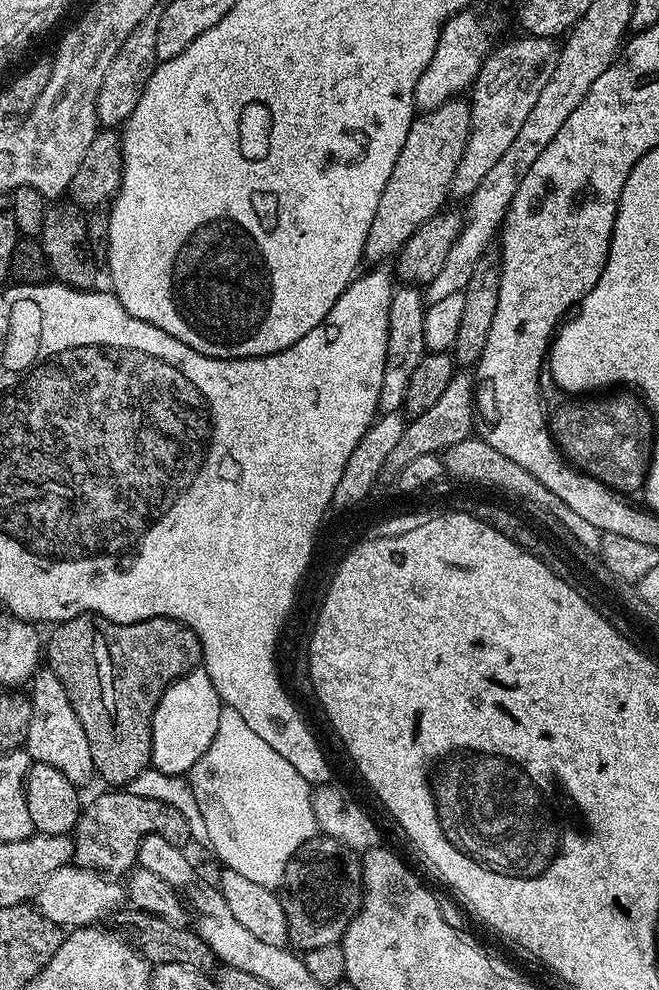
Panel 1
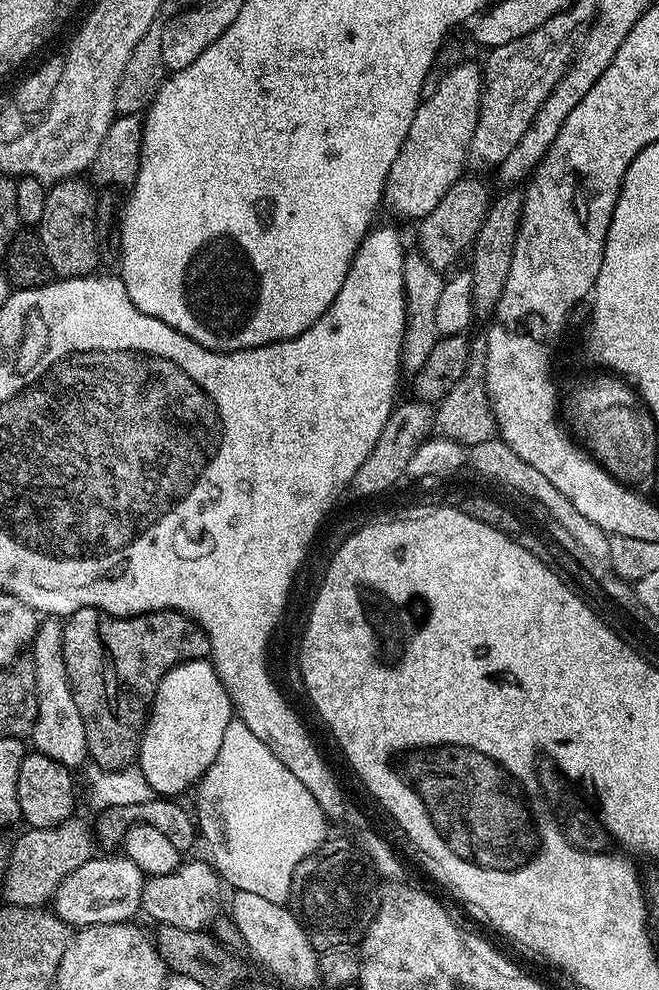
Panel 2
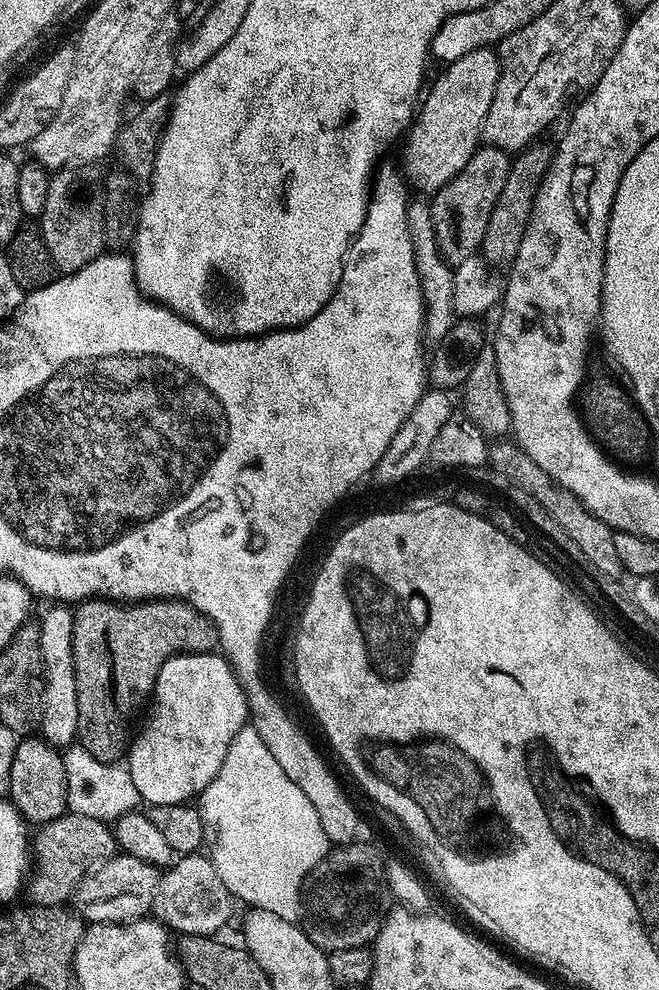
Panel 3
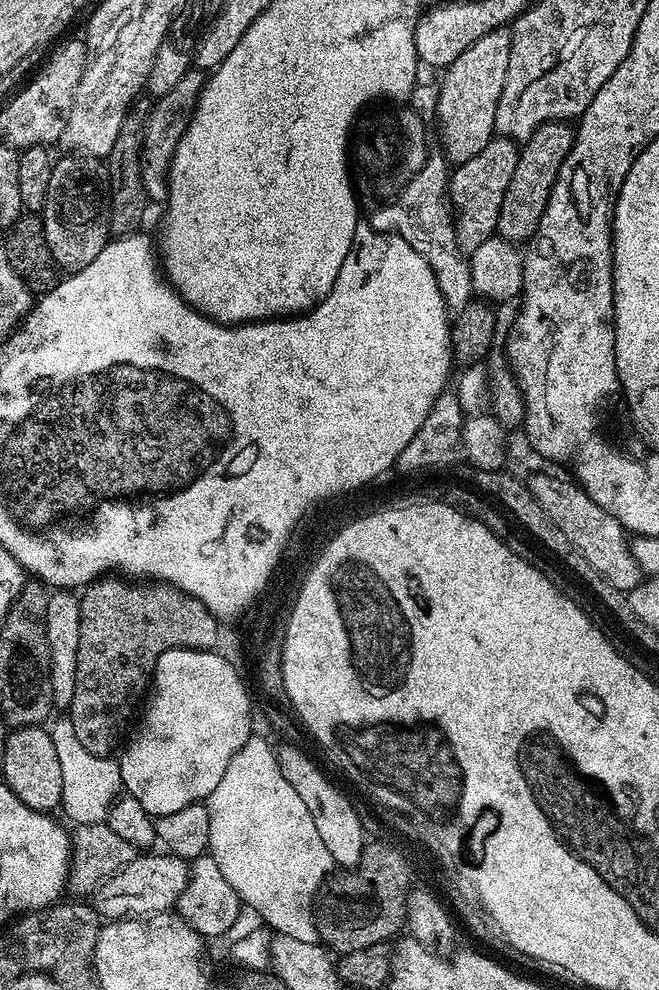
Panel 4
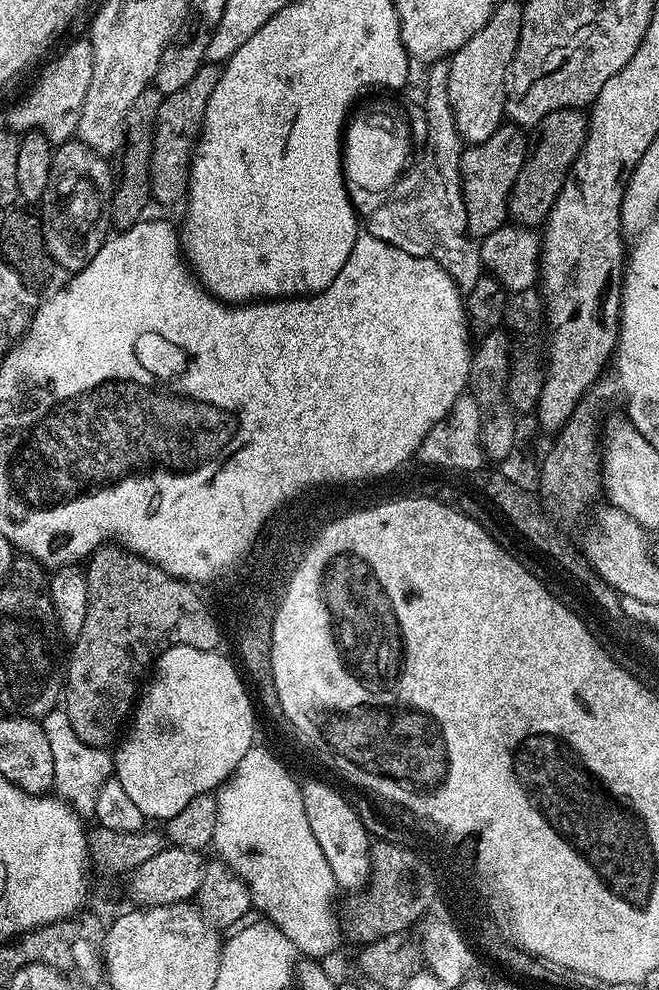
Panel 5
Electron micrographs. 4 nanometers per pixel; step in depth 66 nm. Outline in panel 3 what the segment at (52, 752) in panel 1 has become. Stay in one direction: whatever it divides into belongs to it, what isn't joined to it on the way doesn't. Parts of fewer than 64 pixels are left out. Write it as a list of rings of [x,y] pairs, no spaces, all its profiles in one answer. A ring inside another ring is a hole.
[[[56,602],[44,612],[44,617],[38,620],[40,625],[40,641],[42,642],[42,666],[44,667],[44,693],[42,694],[42,722],[38,732],[48,743],[57,746],[68,746],[77,739],[78,726],[78,690],[74,678],[74,658],[72,657],[72,643],[74,642],[73,609],[67,603]]]

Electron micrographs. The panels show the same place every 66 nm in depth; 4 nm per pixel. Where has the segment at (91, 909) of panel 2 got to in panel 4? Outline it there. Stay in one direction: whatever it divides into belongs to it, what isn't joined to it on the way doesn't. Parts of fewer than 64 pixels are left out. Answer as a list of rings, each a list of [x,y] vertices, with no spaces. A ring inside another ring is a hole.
[[[152,854],[137,855],[136,860],[130,862],[130,866],[118,870],[118,874],[114,874],[95,889],[94,907],[105,921],[143,918],[153,916],[155,912],[169,911],[182,894],[182,890],[186,890],[189,861],[171,854],[148,855]]]

